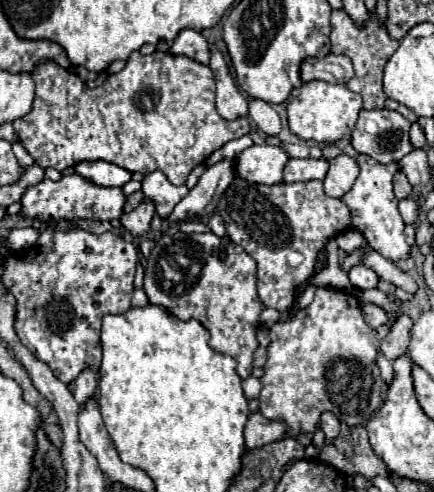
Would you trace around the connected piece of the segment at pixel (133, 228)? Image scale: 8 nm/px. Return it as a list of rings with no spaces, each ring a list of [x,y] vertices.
[[[142,202],[138,208],[134,208],[128,214],[122,214],[120,222],[124,226],[124,230],[128,230],[132,236],[146,236],[150,222],[154,216],[154,206],[152,202]]]

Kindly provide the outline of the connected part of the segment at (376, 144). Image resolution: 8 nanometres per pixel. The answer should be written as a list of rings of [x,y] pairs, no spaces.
[[[360,110],[360,118],[352,130],[352,146],[356,148],[358,154],[368,154],[376,158],[380,164],[388,162],[398,162],[402,160],[408,152],[412,152],[412,144],[408,142],[408,132],[410,132],[410,122],[394,110]]]

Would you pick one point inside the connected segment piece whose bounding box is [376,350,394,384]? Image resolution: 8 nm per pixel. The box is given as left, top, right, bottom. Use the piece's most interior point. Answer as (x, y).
(385, 366)

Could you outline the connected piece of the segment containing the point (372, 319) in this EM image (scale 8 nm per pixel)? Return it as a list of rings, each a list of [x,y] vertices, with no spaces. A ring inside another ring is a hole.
[[[366,304],[366,306],[362,308],[362,312],[364,312],[366,322],[368,322],[372,328],[380,328],[382,324],[388,322],[388,320],[386,320],[386,314],[384,314],[378,306],[374,306],[374,304]]]

